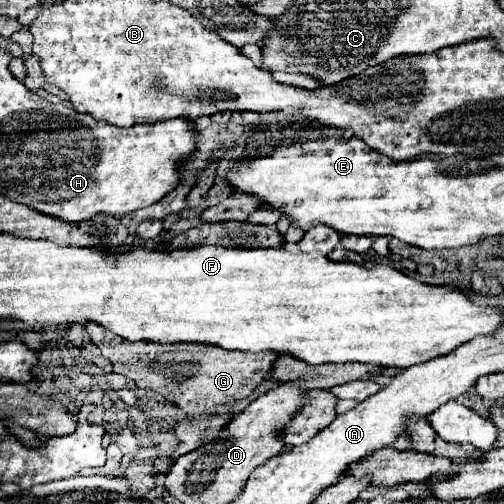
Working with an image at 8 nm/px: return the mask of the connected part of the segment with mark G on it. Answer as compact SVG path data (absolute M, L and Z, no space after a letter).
M85 327L91 343L101 349L101 355L113 363L113 371L129 377L141 389L153 389L161 393L167 401L181 407L185 413L193 415L199 411L213 409L215 405L231 405L239 399L251 395L265 375L271 371L271 365L277 353L243 353L243 351L225 351L215 345L161 345L161 343L129 343L119 335L97 327Z

